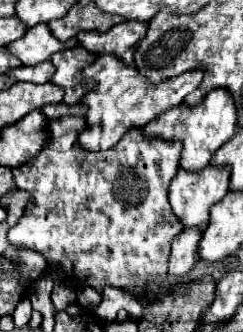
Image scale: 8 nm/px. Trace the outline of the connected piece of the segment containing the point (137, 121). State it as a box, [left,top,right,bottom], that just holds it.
[77,54,203,152]

